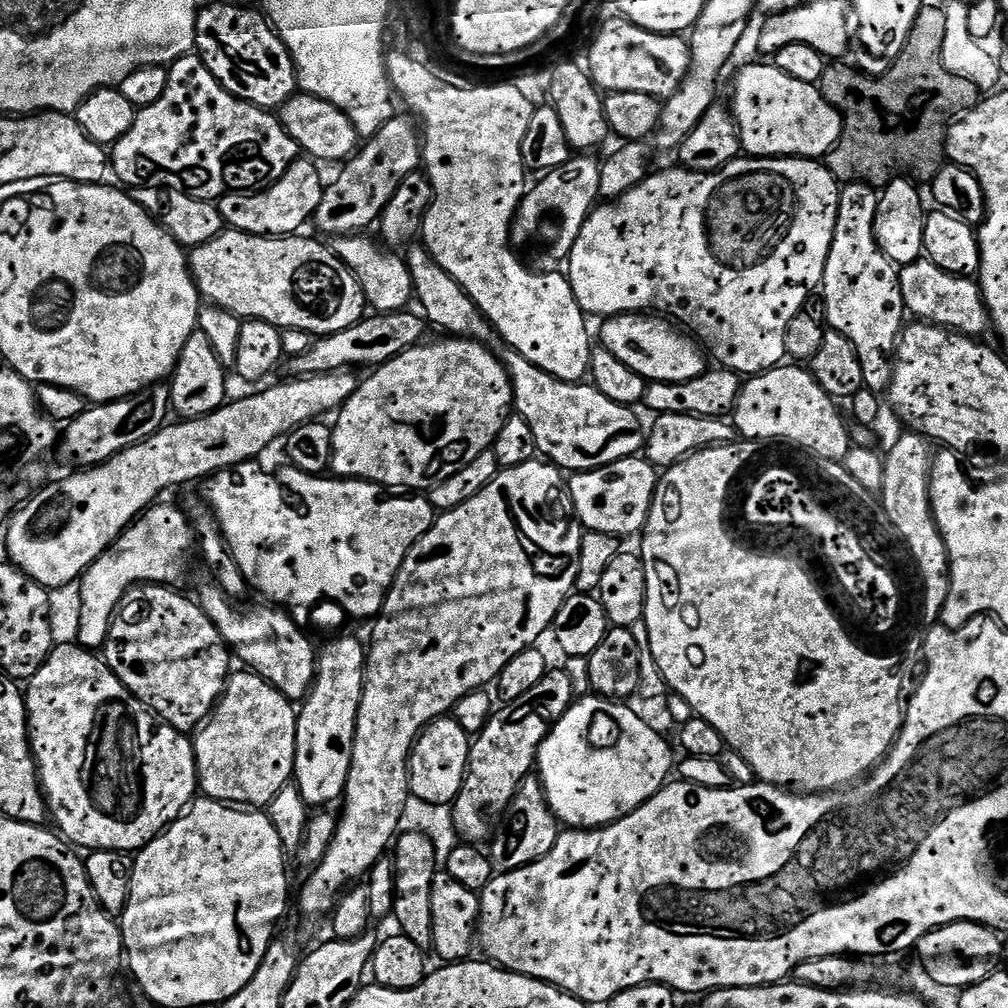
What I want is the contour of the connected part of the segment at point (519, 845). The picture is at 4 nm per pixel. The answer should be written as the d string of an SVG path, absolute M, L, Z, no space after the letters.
M530 775L522 782L522 786L517 788L516 796L510 802L508 811L505 812L498 831L490 841L492 863L500 872L512 872L516 868L532 864L538 858L550 854L550 850L556 845L556 839L560 837L561 831L561 825L548 805L548 799L544 793L544 785L540 783L535 775Z

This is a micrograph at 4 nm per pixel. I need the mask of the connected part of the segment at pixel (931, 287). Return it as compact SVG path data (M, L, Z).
M921 258L903 265L899 269L900 289L904 299L905 309L912 312L917 321L936 324L973 338L983 337L984 331L989 331L990 317L988 307L984 304L984 295L975 279L966 276L955 276L927 258Z

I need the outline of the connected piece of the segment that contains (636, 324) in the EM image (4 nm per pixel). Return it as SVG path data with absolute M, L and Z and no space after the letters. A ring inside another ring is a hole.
M628 313L609 317L603 324L601 345L645 381L689 381L707 371L708 360L701 345L689 333L663 317Z

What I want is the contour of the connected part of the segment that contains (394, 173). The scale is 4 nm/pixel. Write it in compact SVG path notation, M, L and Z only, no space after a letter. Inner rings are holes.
M403 114L393 116L390 122L386 122L386 126L382 126L382 130L378 130L378 134L367 137L359 151L341 167L345 168L337 174L336 181L333 184L331 181L325 187L324 197L314 217L314 225L316 224L318 231L325 232L328 238L360 234L368 230L371 224L373 227L384 213L384 207L390 202L390 198L394 198L401 182L421 167L422 136L419 131L416 133L417 121L405 116Z

